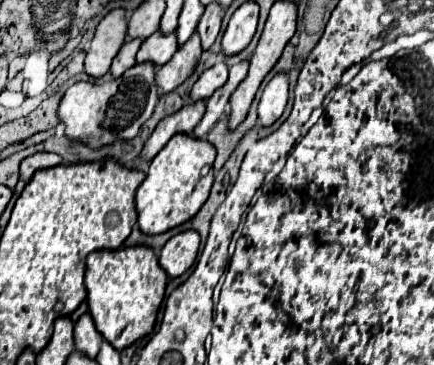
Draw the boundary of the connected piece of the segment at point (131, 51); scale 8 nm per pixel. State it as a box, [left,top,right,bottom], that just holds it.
[57,41,159,149]

